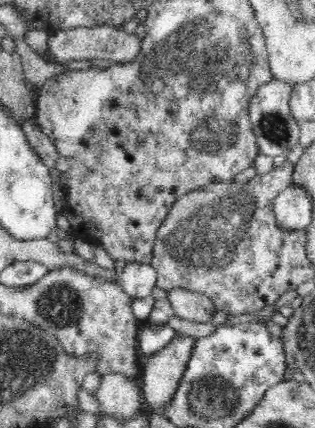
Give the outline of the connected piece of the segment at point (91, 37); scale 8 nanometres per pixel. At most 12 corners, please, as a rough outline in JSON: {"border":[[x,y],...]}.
{"border":[[114,25],[49,34],[57,62],[124,64],[141,52],[135,33]]}

